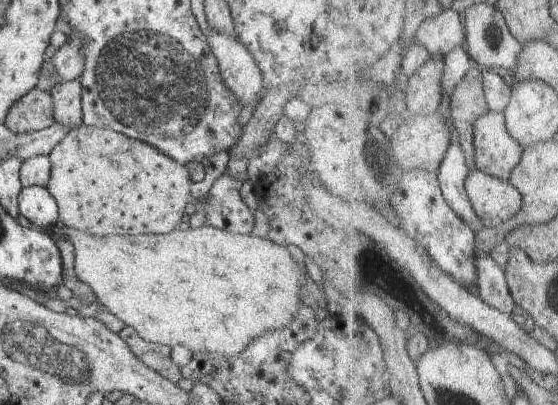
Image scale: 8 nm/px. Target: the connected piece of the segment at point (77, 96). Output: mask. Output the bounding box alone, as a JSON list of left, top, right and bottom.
[50,79,83,128]

